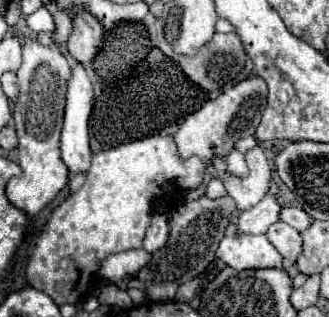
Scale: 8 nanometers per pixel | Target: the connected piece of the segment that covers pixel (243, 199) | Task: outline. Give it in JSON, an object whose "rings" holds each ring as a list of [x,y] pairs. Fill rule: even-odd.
{"rings":[[[258,145],[246,153],[246,161],[250,167],[250,175],[246,179],[224,183],[238,211],[246,211],[254,207],[268,193],[270,181],[272,181],[272,169]]]}

